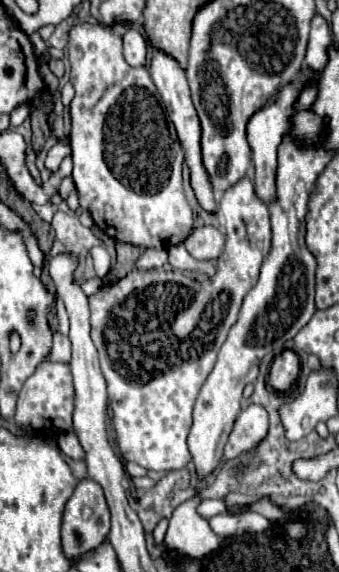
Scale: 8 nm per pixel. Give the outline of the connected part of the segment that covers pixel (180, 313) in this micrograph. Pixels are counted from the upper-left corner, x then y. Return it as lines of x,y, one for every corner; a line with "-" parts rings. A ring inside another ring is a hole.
240,178
220,198
220,226
226,232
224,264
218,266
218,274
206,282
198,282
176,270
130,270
124,278
110,286
102,286
96,294
88,296
90,304
90,336
98,348
100,368
108,386
108,404
114,412
114,434
122,454
122,460
136,462
146,470
180,470
192,462
188,450
188,432
192,426
192,408
196,396
214,368
216,354
224,344
228,330
234,326
242,298
256,284
260,264
270,252
272,230
270,210
258,200
252,180
-
170,330
178,340
170,340

